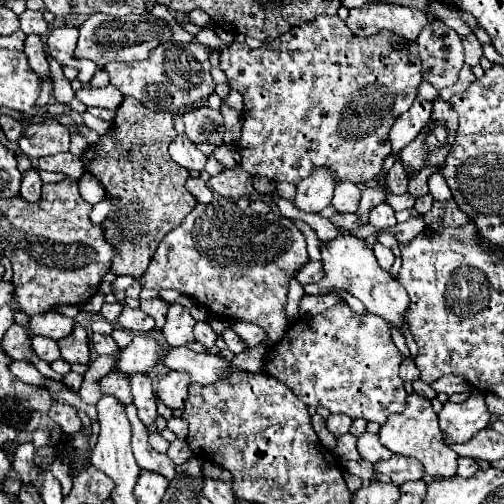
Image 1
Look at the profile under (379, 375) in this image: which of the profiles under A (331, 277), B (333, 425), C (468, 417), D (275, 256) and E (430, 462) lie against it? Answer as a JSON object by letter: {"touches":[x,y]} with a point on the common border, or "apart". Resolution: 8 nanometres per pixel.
{"A":{"touches":[380,317]},"B":{"touches":[343,414]},"C":"apart","D":{"touches":[282,336]},"E":{"touches":[397,413]}}

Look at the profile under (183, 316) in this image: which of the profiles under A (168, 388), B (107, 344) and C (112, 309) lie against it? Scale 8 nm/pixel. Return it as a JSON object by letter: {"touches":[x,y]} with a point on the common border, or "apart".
{"A":"apart","B":"apart","C":"apart"}

